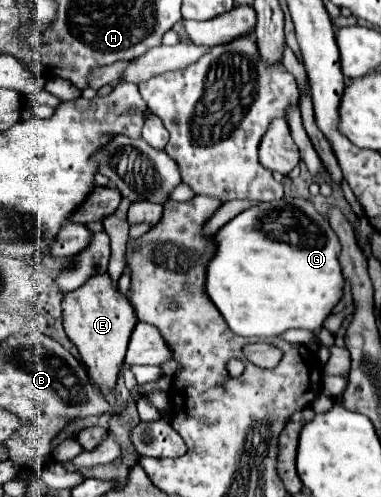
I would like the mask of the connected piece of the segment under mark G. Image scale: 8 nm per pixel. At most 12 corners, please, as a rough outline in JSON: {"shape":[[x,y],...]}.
{"shape":[[304,199],[214,235],[206,291],[242,337],[322,329],[340,241]]}

